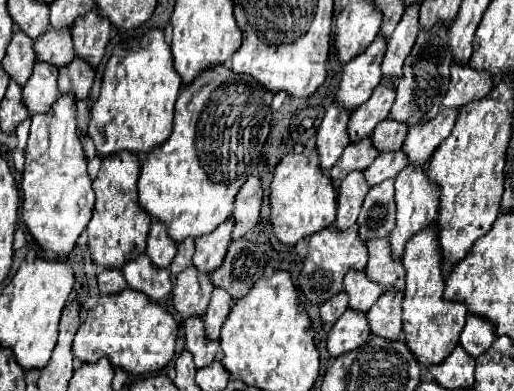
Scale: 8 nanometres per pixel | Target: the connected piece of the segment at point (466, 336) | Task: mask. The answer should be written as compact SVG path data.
M470 314L468 320L466 320L466 326L462 330L462 336L460 336L462 348L472 358L478 358L480 354L484 354L492 346L494 340L496 340L496 336L494 336L494 330L492 330L490 322Z

